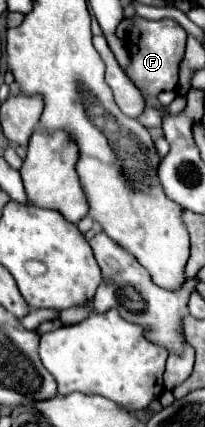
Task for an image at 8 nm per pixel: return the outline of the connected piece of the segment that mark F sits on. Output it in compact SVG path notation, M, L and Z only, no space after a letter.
M136 18L134 28L124 40L124 46L130 54L130 66L128 66L128 78L142 90L146 90L150 96L158 96L160 92L176 90L178 88L178 66L184 56L186 48L186 32L184 28L172 20L144 20Z

